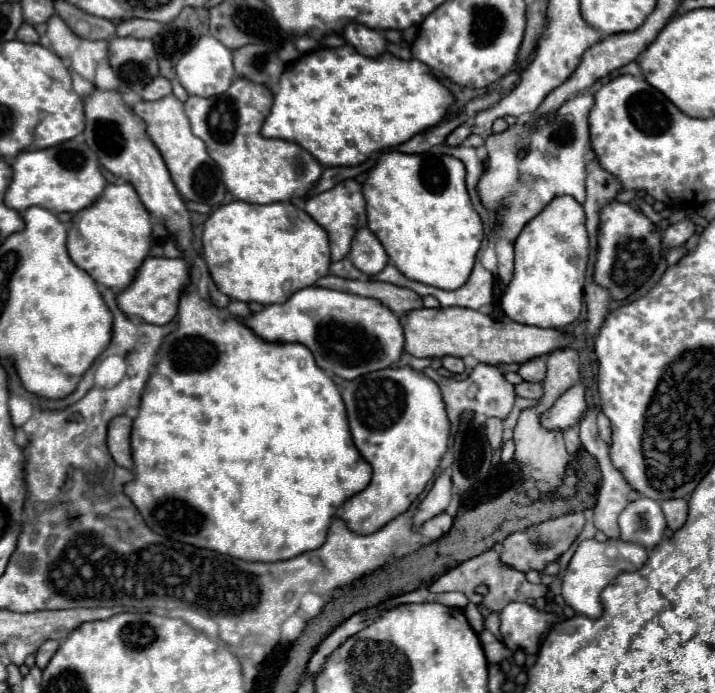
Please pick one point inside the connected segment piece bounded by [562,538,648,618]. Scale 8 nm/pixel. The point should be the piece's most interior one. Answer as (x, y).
(594, 565)

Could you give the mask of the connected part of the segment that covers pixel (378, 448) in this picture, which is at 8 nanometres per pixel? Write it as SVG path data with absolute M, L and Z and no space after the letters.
M410 366L384 368L350 380L342 390L342 398L354 444L374 468L368 488L344 502L342 518L352 532L372 534L392 518L404 514L434 478L448 450L450 420L440 386Z

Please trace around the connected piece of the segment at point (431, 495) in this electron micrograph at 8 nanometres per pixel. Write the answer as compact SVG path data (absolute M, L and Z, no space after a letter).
M440 474L432 486L432 490L426 494L426 498L420 502L416 514L414 514L414 528L418 530L428 518L434 518L436 514L442 514L452 498L452 482L448 474Z

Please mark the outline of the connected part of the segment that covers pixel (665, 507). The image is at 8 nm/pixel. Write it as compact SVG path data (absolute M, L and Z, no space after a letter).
M678 498L678 500L664 500L662 502L662 512L666 516L666 522L668 522L668 528L672 532L676 532L678 528L684 526L686 518L688 518L688 502L684 498Z

